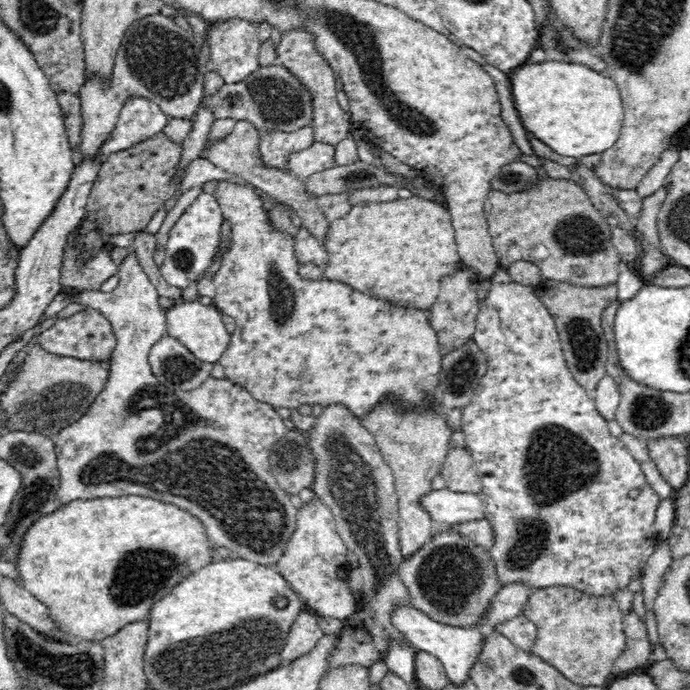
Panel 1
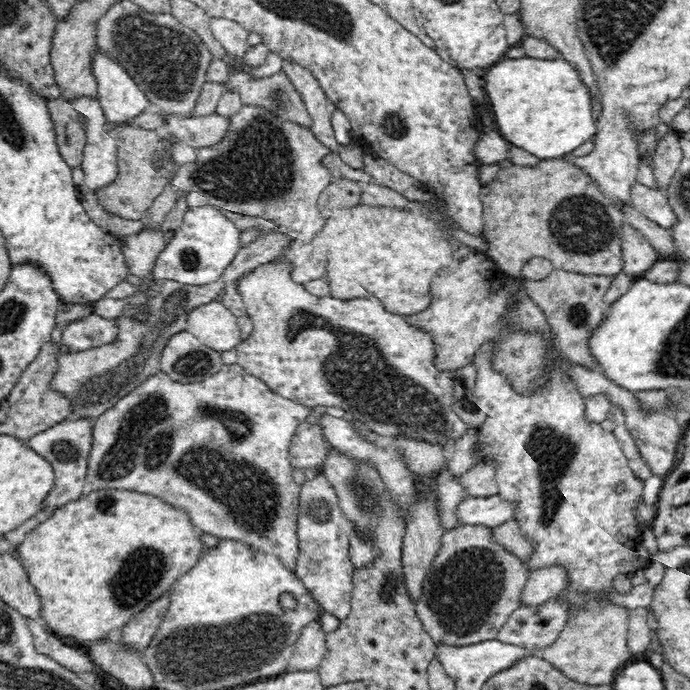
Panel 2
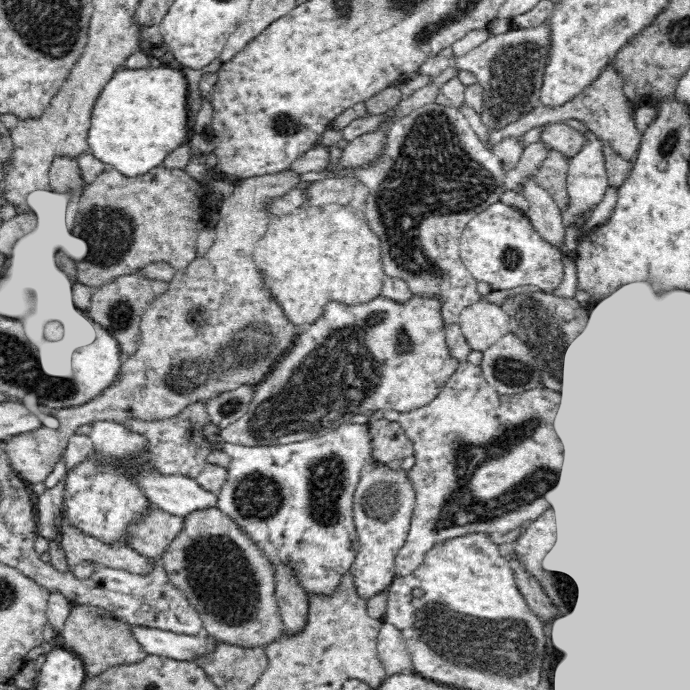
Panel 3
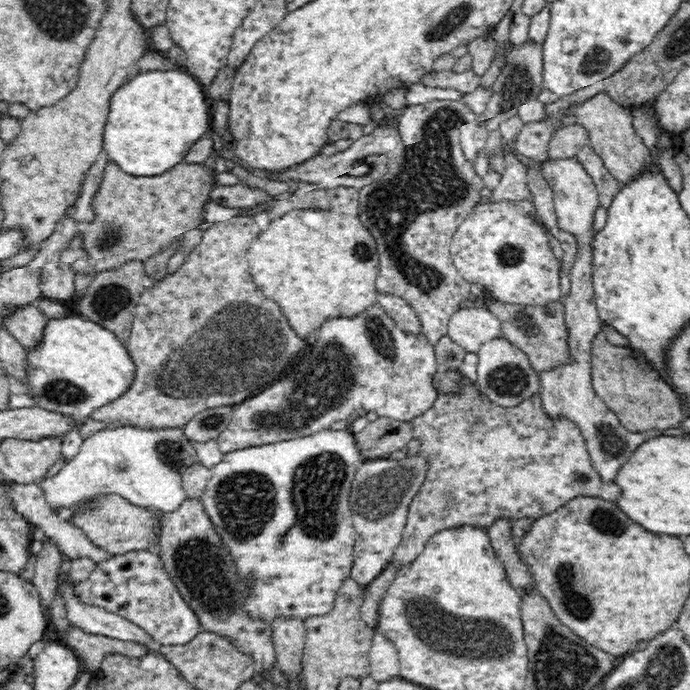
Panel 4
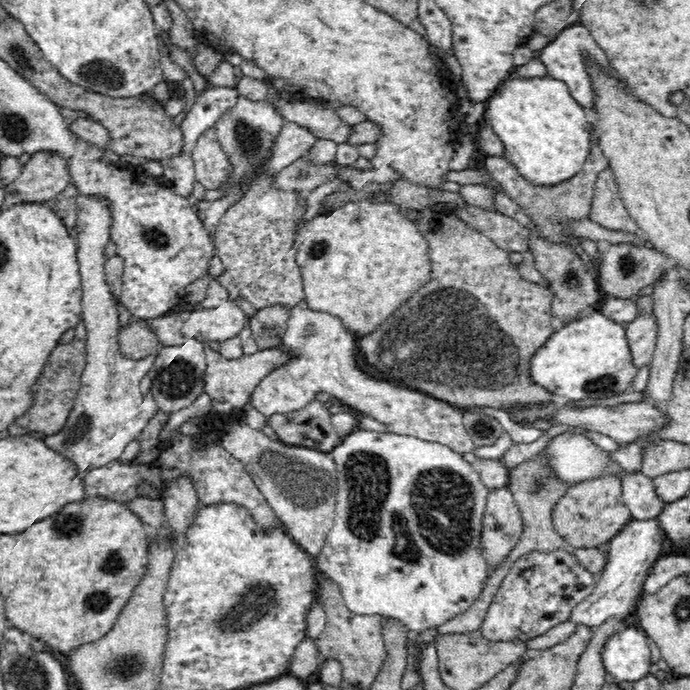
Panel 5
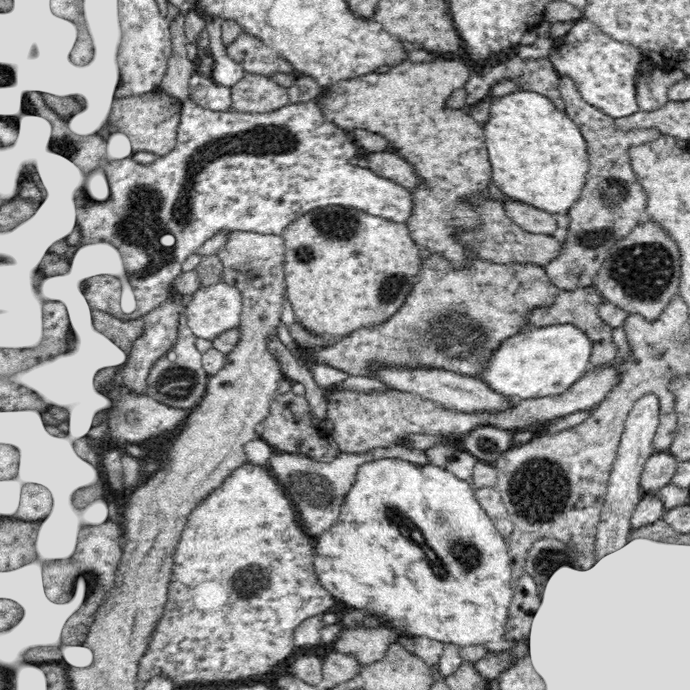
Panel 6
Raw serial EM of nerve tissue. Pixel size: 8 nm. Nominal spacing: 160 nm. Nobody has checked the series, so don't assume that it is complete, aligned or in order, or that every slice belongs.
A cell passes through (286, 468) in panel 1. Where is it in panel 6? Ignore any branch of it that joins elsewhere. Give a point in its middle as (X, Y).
(291, 428)

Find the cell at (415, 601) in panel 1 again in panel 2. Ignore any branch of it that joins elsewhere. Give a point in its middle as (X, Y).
(473, 586)

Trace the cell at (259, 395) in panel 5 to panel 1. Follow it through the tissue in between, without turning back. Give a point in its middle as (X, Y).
(295, 344)

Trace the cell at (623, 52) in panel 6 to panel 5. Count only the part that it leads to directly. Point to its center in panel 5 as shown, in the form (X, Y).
(568, 58)

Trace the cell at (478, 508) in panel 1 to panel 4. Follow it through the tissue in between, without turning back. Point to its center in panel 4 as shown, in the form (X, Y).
(123, 462)

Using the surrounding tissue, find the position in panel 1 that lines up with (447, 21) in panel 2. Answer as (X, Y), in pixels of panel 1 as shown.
(473, 18)

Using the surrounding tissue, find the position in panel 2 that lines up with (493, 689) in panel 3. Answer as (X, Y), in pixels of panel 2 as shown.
(207, 689)

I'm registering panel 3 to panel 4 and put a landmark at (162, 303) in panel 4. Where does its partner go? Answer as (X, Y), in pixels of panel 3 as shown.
(171, 300)

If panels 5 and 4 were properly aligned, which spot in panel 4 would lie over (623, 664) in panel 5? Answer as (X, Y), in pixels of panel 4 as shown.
(61, 671)

